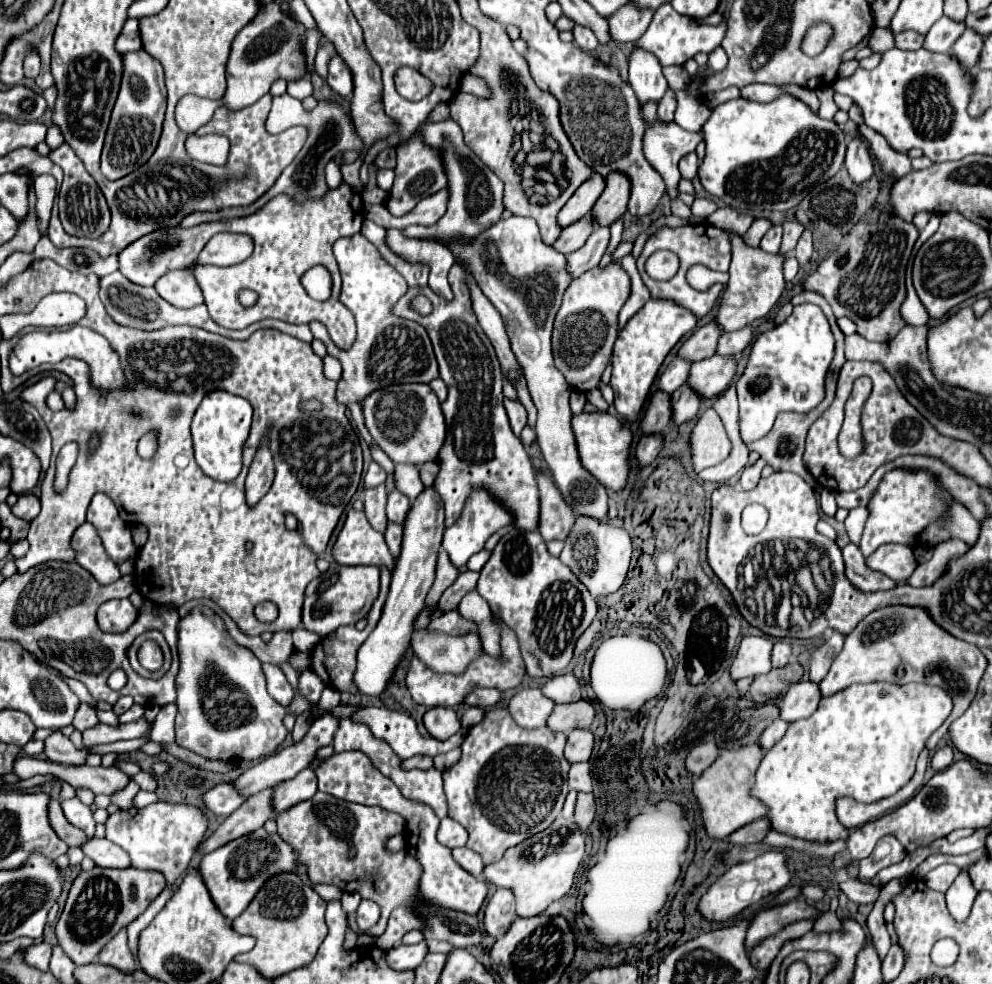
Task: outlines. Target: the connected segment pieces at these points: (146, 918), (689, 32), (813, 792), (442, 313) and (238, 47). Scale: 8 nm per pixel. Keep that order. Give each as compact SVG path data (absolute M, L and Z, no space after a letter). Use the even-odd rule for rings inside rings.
M152 803L144 809L130 809L130 811L116 811L106 821L106 839L120 845L130 857L132 867L146 869L146 871L158 871L164 873L166 887L164 891L150 903L148 911L140 915L132 925L128 925L128 945L132 953L136 953L136 941L144 927L150 925L150 921L156 917L156 913L168 903L168 899L174 895L174 881L180 879L194 855L194 847L202 841L204 833L208 829L208 817L204 811L196 805L174 805L174 803Z
M662 5L662 7L654 13L648 31L634 43L634 47L644 49L644 51L656 55L656 59L658 59L660 65L664 65L664 67L666 67L666 65L684 65L684 63L686 63L688 59L692 59L696 53L710 53L710 51L714 51L714 49L722 43L722 39L724 39L724 35L726 35L726 29L728 29L726 19L724 19L720 25L716 25L716 27L700 25L700 23L696 23L696 21L684 17L684 15L678 15L678 13L672 9L672 5Z
M920 683L852 685L836 693L836 697L822 699L808 719L796 721L788 727L786 735L762 757L750 795L768 807L766 819L770 821L772 831L816 843L830 843L838 839L846 841L850 829L840 825L834 813L836 797L852 795L856 801L880 801L886 795L894 795L912 779L924 741L942 725L950 711L952 699L940 687Z
M454 263L448 273L448 281L454 291L454 301L444 301L428 285L416 285L410 287L406 295L400 297L400 301L392 307L392 313L396 317L412 319L428 331L440 365L440 377L448 385L448 399L442 403L442 411L446 417L446 441L438 453L440 473L434 481L434 487L446 507L446 525L452 525L456 517L462 513L464 501L472 485L484 485L512 509L516 517L516 527L536 529L536 477L522 441L512 433L508 423L508 415L502 403L504 375L500 361L494 353L490 339L486 337L474 315L464 269L460 269L460 265ZM416 295L426 295L432 301L432 315L420 317L416 311L408 307L410 299Z
M276 3L260 5L260 13L256 13L256 17L236 35L232 43L226 65L226 93L218 101L218 105L232 111L244 109L266 95L276 79L294 81L306 77L308 73L302 59L302 33L304 29L292 17L280 13L280 9L276 9Z

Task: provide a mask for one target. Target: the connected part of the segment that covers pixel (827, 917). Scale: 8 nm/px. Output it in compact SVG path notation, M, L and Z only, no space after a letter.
M828 909L824 913L824 917L820 917L814 927L812 927L814 933L832 933L832 931L842 931L842 921L836 917L834 909Z

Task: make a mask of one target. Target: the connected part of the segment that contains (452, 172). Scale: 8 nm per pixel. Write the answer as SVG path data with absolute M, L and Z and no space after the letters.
M444 119L438 123L426 123L420 125L414 135L420 133L420 137L424 139L424 143L432 149L436 149L444 161L444 171L448 177L448 211L444 213L444 217L432 225L430 229L422 229L420 225L412 225L402 229L404 237L438 237L442 243L452 243L456 241L458 235L464 235L466 239L476 237L478 233L482 233L484 229L492 227L494 223L500 221L500 215L504 211L502 205L502 195L504 195L504 185L502 181L492 173L492 169L488 169L488 165L484 165L480 161L480 157L476 157L476 153L472 153L472 149L464 143L462 137L462 129L452 121L452 119Z

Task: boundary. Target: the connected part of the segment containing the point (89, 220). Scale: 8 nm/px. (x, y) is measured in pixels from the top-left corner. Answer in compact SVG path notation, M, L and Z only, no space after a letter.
M66 143L60 145L58 149L54 149L50 153L50 159L56 165L60 165L64 171L64 183L62 183L62 189L58 195L60 197L60 221L62 221L64 231L74 237L90 237L90 239L100 237L110 225L110 211L108 211L106 199L104 199L100 187L90 177L90 173L84 169L82 161L76 157L72 147L68 147Z

